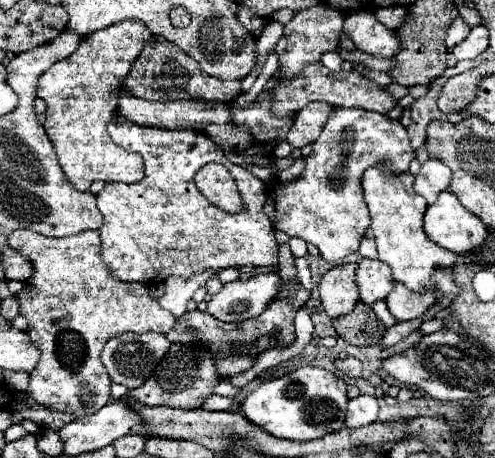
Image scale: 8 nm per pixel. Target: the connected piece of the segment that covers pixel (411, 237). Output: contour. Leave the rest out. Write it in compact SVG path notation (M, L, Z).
M383 164L371 166L369 170L365 170L363 176L363 190L371 212L371 228L375 232L379 260L387 262L393 280L403 282L409 290L421 290L421 288L431 290L437 286L443 292L443 300L439 304L441 310L443 306L449 306L449 302L457 296L457 286L453 284L451 276L451 264L455 262L457 254L437 246L425 236L423 214L427 202L413 190L413 176L409 172L389 174L383 168L385 168Z

